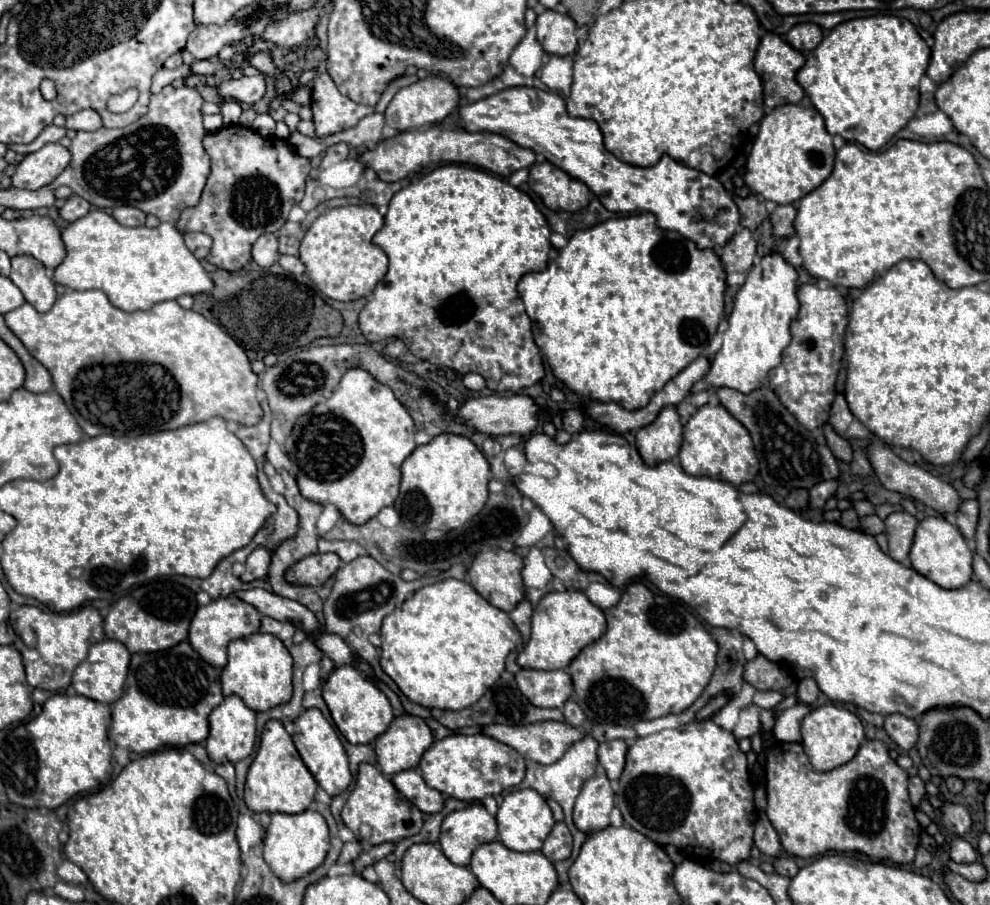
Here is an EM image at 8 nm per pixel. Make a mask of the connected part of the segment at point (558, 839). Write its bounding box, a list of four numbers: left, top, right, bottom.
[542,822,572,862]

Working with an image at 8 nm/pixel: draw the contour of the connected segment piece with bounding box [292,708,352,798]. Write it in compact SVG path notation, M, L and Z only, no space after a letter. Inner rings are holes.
M310 708L310 710L304 710L298 720L294 722L296 730L294 730L294 746L296 750L300 752L306 768L312 772L312 776L316 778L318 786L322 790L328 792L328 796L338 796L342 794L350 782L352 782L352 774L350 774L350 768L348 768L348 756L346 756L346 750L336 734L336 730L330 726L330 722L322 716L322 712L318 708Z

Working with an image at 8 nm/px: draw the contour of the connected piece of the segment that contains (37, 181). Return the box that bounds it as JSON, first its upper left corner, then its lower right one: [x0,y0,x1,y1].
[12,144,70,190]

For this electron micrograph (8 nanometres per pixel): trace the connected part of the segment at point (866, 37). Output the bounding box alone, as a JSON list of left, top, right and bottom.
[796,16,930,150]

